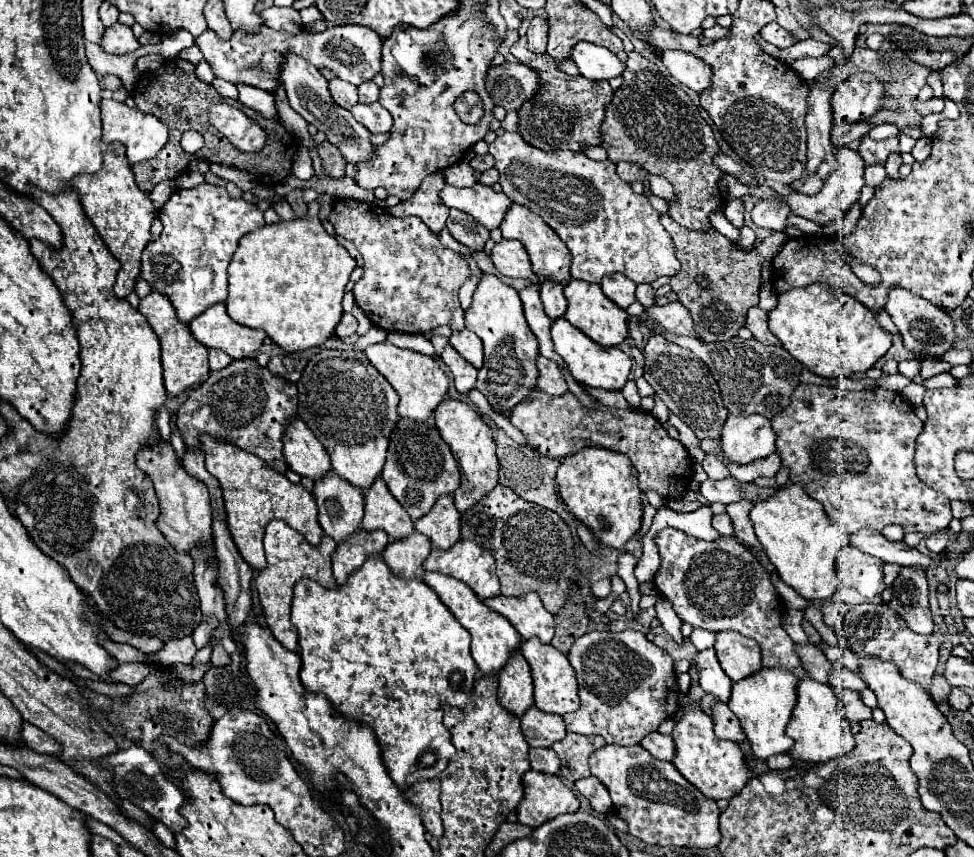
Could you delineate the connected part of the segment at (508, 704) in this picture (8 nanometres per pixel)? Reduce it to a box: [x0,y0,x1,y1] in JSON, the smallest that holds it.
[499,653,533,717]

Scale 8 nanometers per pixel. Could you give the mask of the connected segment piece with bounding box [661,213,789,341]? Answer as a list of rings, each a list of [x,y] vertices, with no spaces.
[[[669,213],[661,215],[661,223],[671,233],[677,249],[677,259],[681,263],[679,273],[671,277],[671,287],[679,295],[679,301],[691,311],[699,339],[731,339],[745,325],[745,315],[749,307],[755,307],[759,303],[763,259],[775,257],[781,251],[783,245],[789,241],[787,233],[771,233],[761,243],[759,253],[747,253],[719,231],[701,233],[681,227],[669,217]]]

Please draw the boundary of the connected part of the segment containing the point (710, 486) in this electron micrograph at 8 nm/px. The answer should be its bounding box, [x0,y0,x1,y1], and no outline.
[699,477,741,503]

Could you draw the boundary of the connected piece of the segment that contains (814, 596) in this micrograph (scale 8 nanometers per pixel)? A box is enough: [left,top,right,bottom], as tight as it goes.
[751,483,849,603]

